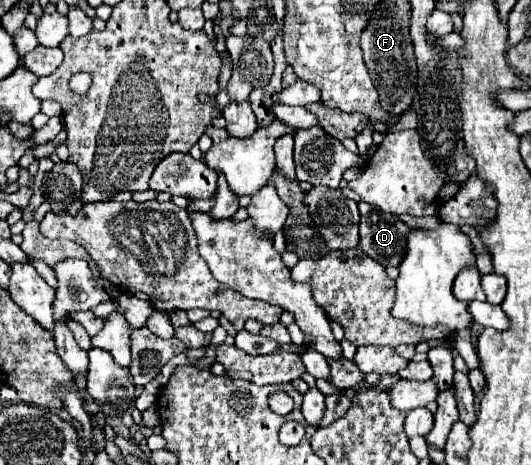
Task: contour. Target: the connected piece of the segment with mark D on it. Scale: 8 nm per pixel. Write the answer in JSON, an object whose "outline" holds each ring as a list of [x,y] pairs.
{"outline":[[[360,202],[360,248],[384,266],[400,266],[406,252],[408,226],[394,214],[384,214],[374,206]]]}

